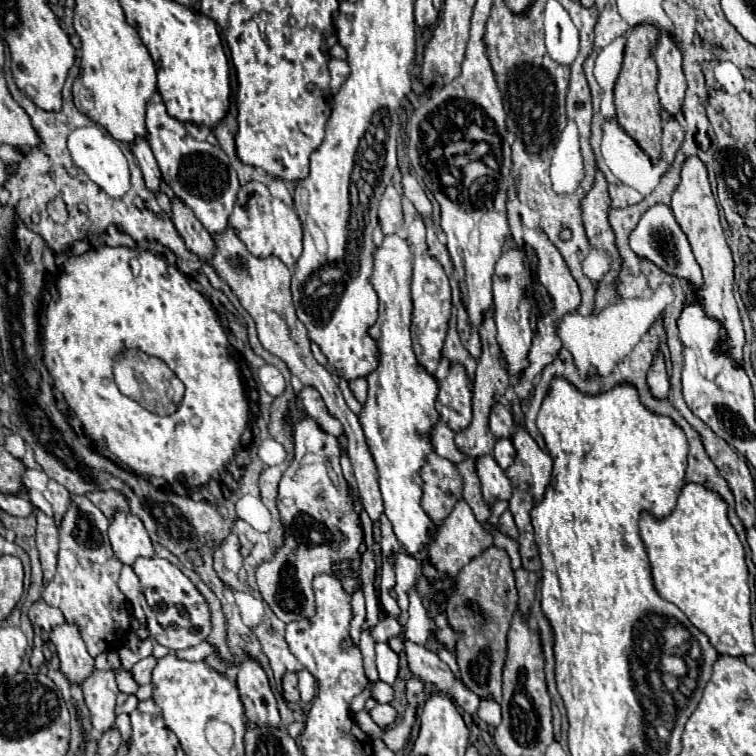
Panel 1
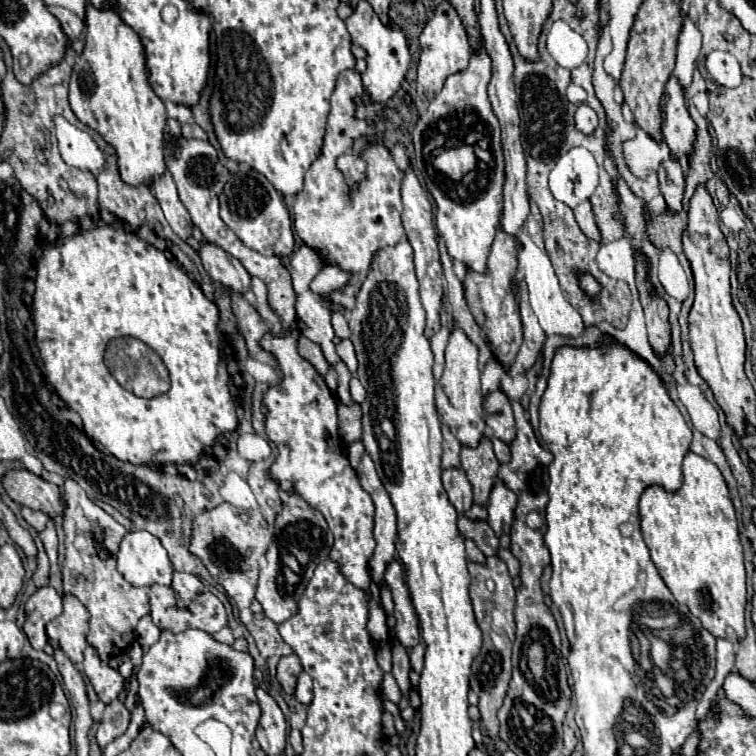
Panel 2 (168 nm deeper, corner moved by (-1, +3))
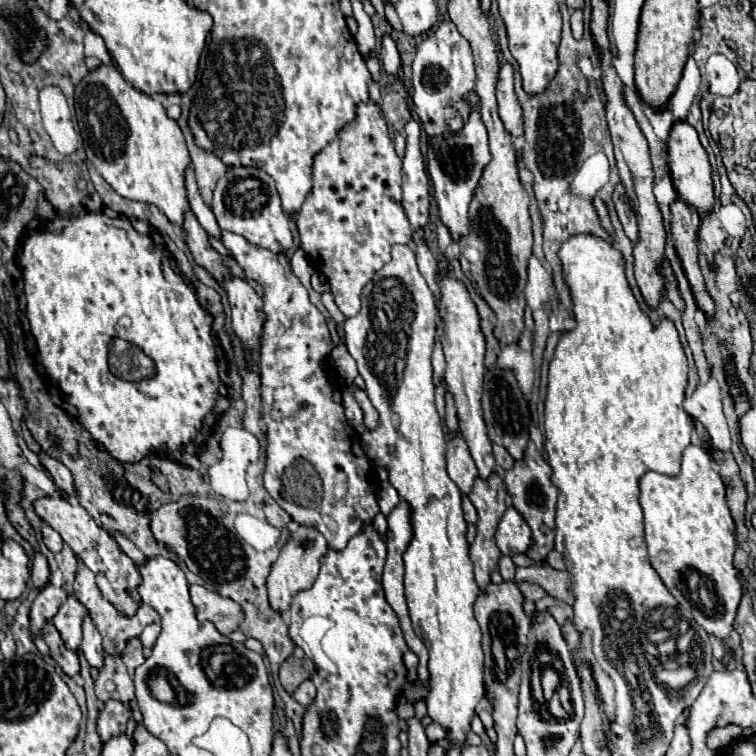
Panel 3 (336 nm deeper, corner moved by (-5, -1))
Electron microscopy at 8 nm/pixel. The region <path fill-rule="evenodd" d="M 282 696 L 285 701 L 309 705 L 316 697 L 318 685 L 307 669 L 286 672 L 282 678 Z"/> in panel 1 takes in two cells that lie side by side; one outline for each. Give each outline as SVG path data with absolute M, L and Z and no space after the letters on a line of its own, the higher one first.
M307 669L296 672L298 676L298 689L300 692L300 702L303 705L309 705L316 697L318 685L313 676Z
M286 672L282 678L282 696L285 701L300 702L300 692L298 689L298 676L295 672Z

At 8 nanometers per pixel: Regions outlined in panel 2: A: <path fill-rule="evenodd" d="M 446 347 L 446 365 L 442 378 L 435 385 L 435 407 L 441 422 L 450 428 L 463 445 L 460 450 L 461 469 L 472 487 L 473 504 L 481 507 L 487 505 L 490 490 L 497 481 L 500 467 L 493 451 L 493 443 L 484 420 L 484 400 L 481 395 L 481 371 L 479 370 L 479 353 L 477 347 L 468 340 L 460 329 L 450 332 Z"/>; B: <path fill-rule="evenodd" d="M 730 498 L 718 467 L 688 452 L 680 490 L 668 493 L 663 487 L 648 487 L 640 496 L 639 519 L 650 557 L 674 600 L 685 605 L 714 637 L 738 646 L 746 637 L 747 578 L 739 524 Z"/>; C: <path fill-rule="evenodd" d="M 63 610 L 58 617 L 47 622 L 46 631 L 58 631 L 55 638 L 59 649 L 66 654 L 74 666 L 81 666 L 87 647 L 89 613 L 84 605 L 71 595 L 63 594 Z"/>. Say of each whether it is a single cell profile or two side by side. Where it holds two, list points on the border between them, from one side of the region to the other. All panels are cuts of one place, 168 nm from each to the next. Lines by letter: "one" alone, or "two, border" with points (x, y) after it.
A: two, border (488, 433), (474, 446), (463, 445)
B: one
C: one

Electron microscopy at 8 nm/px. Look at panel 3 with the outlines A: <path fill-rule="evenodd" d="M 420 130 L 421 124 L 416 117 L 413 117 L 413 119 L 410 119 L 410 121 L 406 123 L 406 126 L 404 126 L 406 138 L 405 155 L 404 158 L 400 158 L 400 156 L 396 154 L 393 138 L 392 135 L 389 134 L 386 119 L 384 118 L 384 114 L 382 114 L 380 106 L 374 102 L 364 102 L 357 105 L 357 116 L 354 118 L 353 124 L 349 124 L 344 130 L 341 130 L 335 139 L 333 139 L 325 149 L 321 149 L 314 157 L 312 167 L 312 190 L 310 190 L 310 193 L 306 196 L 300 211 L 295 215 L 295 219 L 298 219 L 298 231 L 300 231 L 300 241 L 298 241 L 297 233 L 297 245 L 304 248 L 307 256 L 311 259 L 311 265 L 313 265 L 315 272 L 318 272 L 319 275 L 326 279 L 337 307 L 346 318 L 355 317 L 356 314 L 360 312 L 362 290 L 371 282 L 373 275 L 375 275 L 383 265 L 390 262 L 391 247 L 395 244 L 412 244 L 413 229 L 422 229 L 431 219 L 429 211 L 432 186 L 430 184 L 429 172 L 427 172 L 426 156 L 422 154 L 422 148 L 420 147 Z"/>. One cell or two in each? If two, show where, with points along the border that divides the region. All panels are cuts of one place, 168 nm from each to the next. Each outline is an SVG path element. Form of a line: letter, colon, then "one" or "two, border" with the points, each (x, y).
A: two, border (403, 158), (402, 179), (400, 183), (402, 197), (400, 201), (409, 224), (413, 228)

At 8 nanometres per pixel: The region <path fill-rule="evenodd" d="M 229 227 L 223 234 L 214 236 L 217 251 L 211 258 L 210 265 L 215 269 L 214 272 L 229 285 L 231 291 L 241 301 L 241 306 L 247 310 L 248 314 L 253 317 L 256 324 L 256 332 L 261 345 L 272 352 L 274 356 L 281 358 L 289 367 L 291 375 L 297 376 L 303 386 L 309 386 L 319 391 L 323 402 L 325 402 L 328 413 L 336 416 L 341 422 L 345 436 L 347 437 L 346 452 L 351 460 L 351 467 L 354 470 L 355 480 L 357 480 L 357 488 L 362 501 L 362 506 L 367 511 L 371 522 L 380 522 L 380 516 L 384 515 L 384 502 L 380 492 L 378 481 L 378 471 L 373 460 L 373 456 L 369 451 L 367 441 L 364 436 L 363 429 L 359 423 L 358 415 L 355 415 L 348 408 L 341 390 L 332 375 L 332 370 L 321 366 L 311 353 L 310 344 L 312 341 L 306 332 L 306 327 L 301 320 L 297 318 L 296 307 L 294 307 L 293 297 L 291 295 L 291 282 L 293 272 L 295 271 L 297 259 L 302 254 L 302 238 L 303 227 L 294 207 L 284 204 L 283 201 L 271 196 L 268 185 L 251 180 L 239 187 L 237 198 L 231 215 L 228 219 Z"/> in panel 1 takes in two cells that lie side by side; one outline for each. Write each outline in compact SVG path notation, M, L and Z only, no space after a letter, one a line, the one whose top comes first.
M251 180L240 186L228 224L253 256L280 258L289 270L295 271L302 254L303 227L294 207L271 196L268 185Z
M231 227L226 228L223 234L214 236L217 251L211 258L210 265L214 272L229 285L231 291L241 301L241 306L253 317L256 324L256 332L261 345L272 352L274 356L281 358L289 367L291 375L297 376L303 386L309 386L319 391L323 402L325 402L328 413L336 416L341 422L345 436L347 437L346 452L351 460L354 470L357 488L362 501L362 506L367 511L371 522L380 522L380 516L384 515L384 502L380 492L378 471L369 451L363 429L359 423L358 415L348 408L341 390L332 375L332 370L321 366L311 353L312 341L306 332L306 327L297 318L296 307L294 307L291 295L291 282L293 271L289 270L280 258L253 256L245 244L235 235Z

